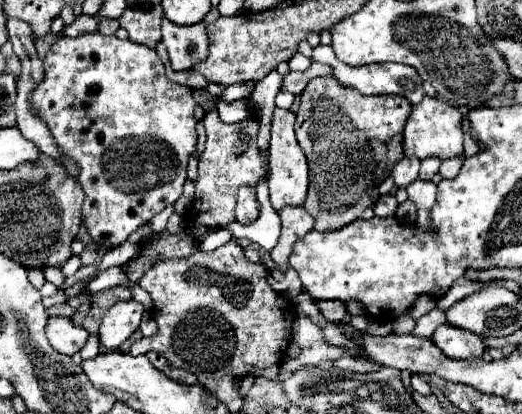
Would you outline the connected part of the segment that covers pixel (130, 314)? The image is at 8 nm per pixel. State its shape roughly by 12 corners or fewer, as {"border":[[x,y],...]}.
{"border":[[114,303],[98,329],[100,343],[118,349],[138,329],[144,307]]}

